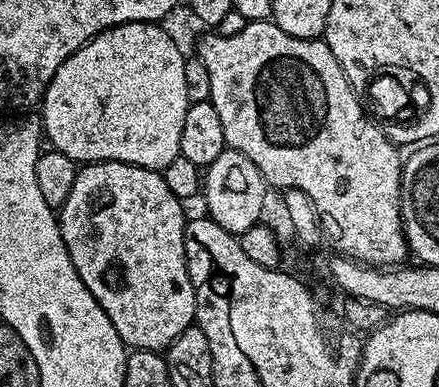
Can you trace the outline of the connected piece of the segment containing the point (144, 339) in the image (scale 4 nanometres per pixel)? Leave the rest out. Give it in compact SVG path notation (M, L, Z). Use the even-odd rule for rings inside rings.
M99 161L78 168L75 187L67 195L67 203L59 210L61 234L79 271L79 279L95 295L107 311L113 332L133 349L164 351L183 331L194 324L197 315L195 287L189 278L185 262L183 235L187 220L186 206L167 188L158 170L128 165L122 161Z

